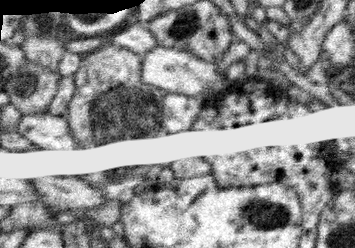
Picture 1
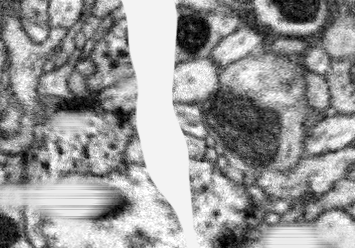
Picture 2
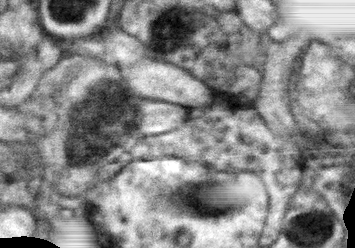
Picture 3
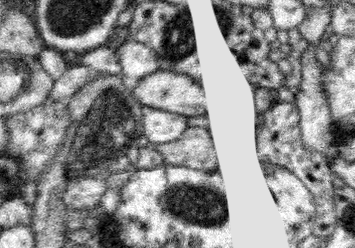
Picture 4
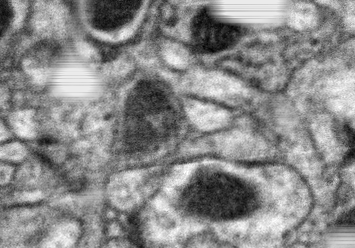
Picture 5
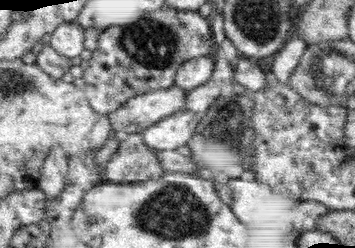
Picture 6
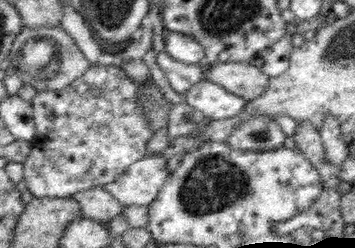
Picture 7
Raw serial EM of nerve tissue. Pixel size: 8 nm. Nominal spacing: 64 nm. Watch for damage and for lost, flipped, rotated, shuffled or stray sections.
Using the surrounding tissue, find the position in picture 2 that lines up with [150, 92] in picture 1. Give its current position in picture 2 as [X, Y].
[215, 105]

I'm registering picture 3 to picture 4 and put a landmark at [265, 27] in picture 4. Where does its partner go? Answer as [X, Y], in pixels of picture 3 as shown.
[237, 30]

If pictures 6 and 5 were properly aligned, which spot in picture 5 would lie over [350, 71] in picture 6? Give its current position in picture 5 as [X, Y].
[26, 64]

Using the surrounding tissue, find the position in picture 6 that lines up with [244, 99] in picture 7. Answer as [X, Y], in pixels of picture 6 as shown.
[135, 132]

